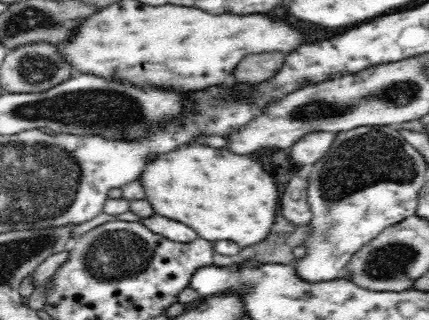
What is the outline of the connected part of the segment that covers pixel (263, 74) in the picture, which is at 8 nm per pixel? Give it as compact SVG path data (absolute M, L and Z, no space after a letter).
M280 51L248 55L238 63L232 80L236 79L234 82L248 84L266 81L266 79L274 77L276 71L282 67L282 63L284 63L284 53L280 53Z

